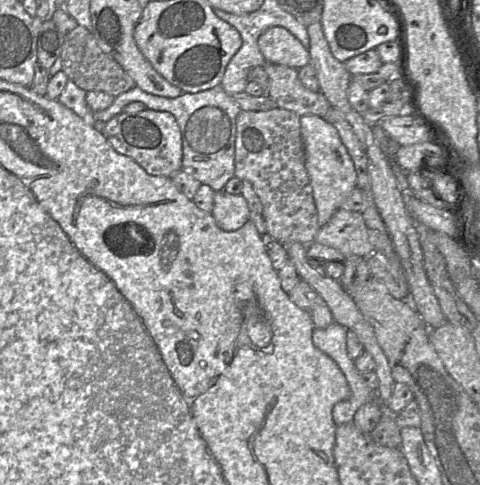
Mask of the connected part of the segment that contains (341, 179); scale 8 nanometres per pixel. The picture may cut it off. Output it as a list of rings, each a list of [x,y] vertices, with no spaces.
[[[300,116],[300,128],[305,152],[305,169],[312,188],[320,229],[321,226],[328,223],[332,215],[356,187],[356,172],[338,131],[323,117]]]

